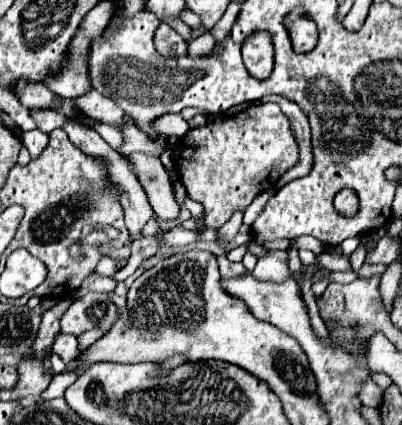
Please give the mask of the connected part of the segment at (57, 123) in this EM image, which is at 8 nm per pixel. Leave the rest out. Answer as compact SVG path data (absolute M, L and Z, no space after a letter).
M31 110L31 116L37 124L37 128L45 133L62 128L69 120L76 121L76 118L68 118L55 110Z

